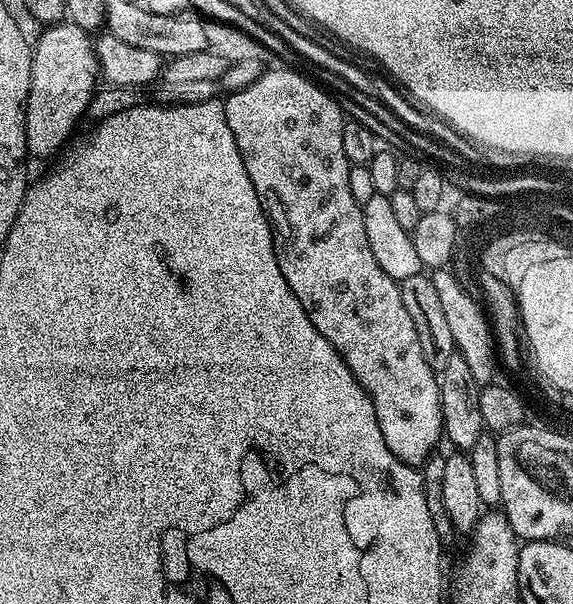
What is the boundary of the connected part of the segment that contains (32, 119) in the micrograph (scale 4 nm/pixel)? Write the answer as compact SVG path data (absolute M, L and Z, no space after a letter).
M70 21L52 23L42 28L31 52L31 84L25 109L27 154L47 159L55 154L87 113L89 101L100 82L99 62L95 60L92 36Z

